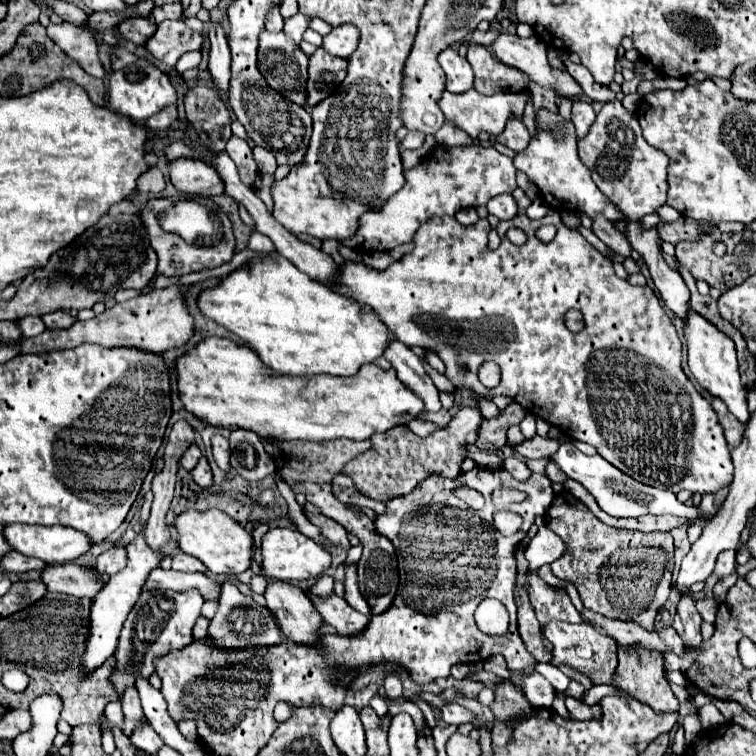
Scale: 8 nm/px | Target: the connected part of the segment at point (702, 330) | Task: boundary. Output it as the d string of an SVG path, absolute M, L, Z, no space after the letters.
M689 307L687 317L685 317L685 339L687 339L687 349L689 349L689 369L695 375L697 383L707 389L711 395L723 399L723 403L729 407L729 411L745 423L749 419L747 411L747 393L739 381L739 369L737 369L737 357L735 357L735 345L733 341L719 331L713 323L709 323L705 317L701 317L697 311Z

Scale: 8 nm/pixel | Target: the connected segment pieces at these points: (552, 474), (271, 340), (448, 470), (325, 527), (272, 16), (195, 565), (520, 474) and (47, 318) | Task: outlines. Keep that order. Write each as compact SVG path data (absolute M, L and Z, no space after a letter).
M549 461L549 465L545 467L545 475L547 475L553 483L565 483L565 481L567 481L567 475L557 467L555 461Z
M279 251L265 257L253 257L231 275L227 275L217 287L203 289L197 297L201 313L235 333L239 339L249 343L249 347L259 355L259 359L277 375L353 375L361 365L381 357L381 349L387 347L393 333L377 319L375 313L359 315L359 307L349 303L349 299L331 291L321 283L313 283L307 275L301 275L293 263L289 263Z
M463 407L453 417L449 427L439 429L425 439L417 437L403 425L393 427L385 433L373 435L371 437L373 447L369 451L357 455L357 459L349 461L343 467L343 473L347 473L355 481L355 487L365 497L371 497L375 501L389 501L393 497L401 497L403 493L407 495L417 487L417 483L421 479L425 479L431 473L439 473L443 477L453 479L461 473L461 461L465 459L465 455L461 453L459 447L477 441L483 421L485 421L485 417L477 407Z
M305 513L305 515L309 517L309 521L311 521L313 525L317 525L317 527L321 529L321 535L323 535L329 543L333 543L333 545L337 545L337 547L351 549L349 539L347 539L347 529L345 529L343 525L335 523L333 519L329 519L329 517L325 517L325 515L309 515L309 513Z
M277 7L267 15L267 19L265 19L265 29L267 29L267 31L273 31L273 33L279 33L279 31L283 29L283 17L281 17L281 13L279 13Z
M177 551L177 553L173 555L173 565L171 565L171 569L175 569L175 571L205 571L205 567L199 563L199 559L189 557L189 555L185 555L183 551Z
M507 457L507 459L503 461L503 467L505 467L517 481L525 481L525 479L531 477L531 469L529 469L523 461L519 461L517 457Z
M53 311L53 313L43 315L41 319L47 329L63 329L63 327L69 327L71 323L75 323L75 319L67 311Z

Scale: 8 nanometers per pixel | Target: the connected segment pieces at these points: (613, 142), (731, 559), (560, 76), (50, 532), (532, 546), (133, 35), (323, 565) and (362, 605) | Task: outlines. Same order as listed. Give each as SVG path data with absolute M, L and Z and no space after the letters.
M609 101L603 105L603 109L597 113L597 119L589 127L589 133L579 139L579 157L581 161L591 169L593 181L603 191L605 197L609 197L629 219L641 219L647 213L655 213L659 207L667 201L667 155L655 147L651 147L643 135L639 121L635 113L627 111L621 101Z
M721 551L721 555L717 557L713 575L717 579L725 579L725 577L729 577L735 571L735 567L737 567L737 563L735 563L735 551Z
M501 33L493 43L491 51L509 67L517 67L529 75L529 79L537 81L543 87L555 89L561 97L579 97L583 91L571 79L569 73L559 71L547 61L547 47L537 39L537 35L529 39L521 39L519 35Z
M11 523L11 525L3 527L3 537L7 539L7 543L15 551L19 551L19 553L23 553L27 557L37 557L37 559L41 559L47 565L57 565L57 563L73 561L73 559L77 559L79 555L83 555L91 547L91 543L89 543L85 533L81 533L77 529L71 529L71 527L63 527L63 525L45 527L45 525Z
M539 527L537 535L531 539L527 547L529 571L539 569L545 563L553 563L563 555L563 551L565 551L565 543L549 527Z
M135 17L135 19L125 19L125 21L121 21L119 25L117 25L117 33L119 33L119 37L121 39L125 39L125 41L131 41L131 43L135 43L135 45L143 45L145 43L145 39L149 37L149 35L153 35L153 31L155 31L155 23L149 23L147 19L139 19L139 17Z
M279 527L269 529L261 541L261 553L263 553L261 575L265 579L305 581L305 579L321 575L331 565L331 555L321 545L317 545L313 539L299 533L297 529L279 529Z
M355 565L351 567L345 567L345 601L357 609L359 613L367 615L367 617L373 617L371 609L369 609L369 603L363 599L363 595L359 593L359 587L357 587L357 575L355 575Z

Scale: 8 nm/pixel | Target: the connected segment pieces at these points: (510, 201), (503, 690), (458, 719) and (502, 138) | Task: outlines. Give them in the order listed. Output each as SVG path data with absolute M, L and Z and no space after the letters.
M497 195L489 199L487 211L499 219L513 219L517 215L517 203L511 195Z
M504 679L497 683L494 690L495 701L491 705L491 711L495 719L523 719L531 715L532 706L523 697L521 687L515 685L510 679Z
M445 703L445 705L441 707L441 711L443 711L443 719L445 719L445 723L461 725L461 723L473 721L473 713L467 711L465 707L461 707L459 703Z
M517 117L509 119L507 125L505 125L505 131L503 131L501 135L497 135L497 141L499 141L501 145L507 145L507 147L513 149L513 151L523 151L523 149L527 147L529 139L531 139L531 135L529 135L527 127L525 127L523 121L517 119Z

